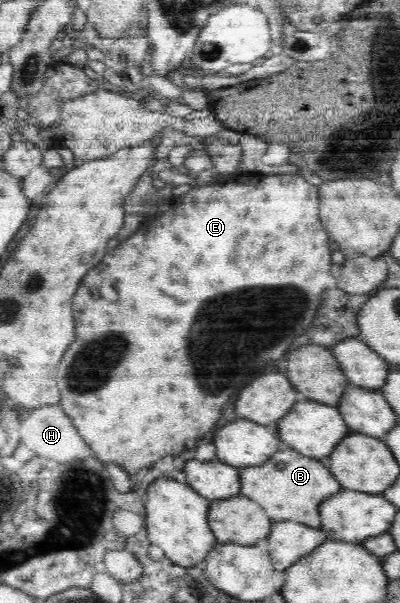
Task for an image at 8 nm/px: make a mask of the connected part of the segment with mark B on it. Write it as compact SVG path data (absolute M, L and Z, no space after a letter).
M282 446L281 450L264 463L242 468L239 494L261 504L267 517L274 522L293 520L317 528L321 522L317 514L321 502L343 489L325 466L326 461L303 456L291 447Z

